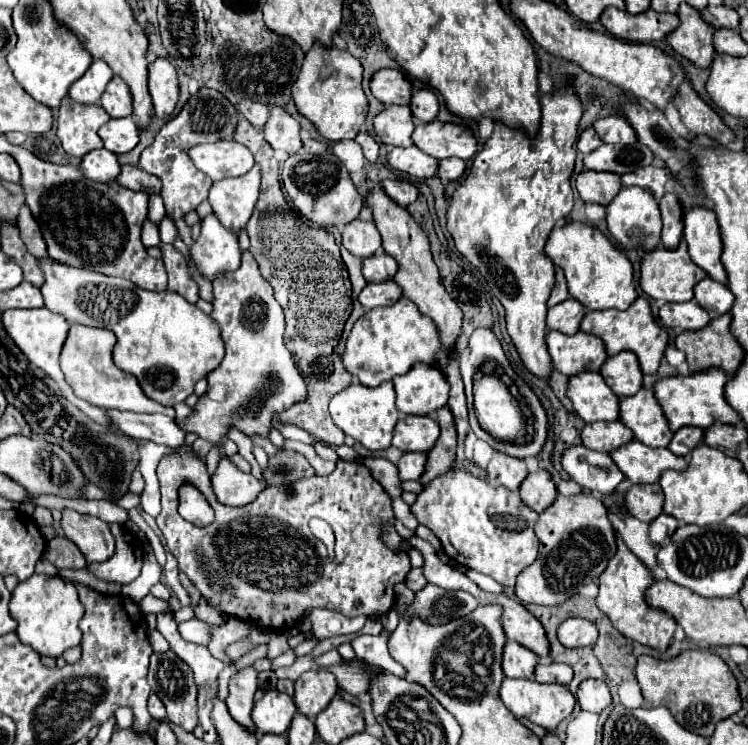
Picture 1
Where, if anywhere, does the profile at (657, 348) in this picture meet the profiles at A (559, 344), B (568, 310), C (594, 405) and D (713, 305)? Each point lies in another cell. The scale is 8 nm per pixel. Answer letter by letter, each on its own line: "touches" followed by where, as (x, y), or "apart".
A: touches (598, 337)
B: touches (581, 319)
C: apart
D: apart

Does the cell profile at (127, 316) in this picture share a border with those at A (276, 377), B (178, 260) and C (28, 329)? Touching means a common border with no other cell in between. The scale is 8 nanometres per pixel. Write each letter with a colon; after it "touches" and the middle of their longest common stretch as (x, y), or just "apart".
A: touches (222, 339)
B: touches (181, 296)
C: touches (58, 313)

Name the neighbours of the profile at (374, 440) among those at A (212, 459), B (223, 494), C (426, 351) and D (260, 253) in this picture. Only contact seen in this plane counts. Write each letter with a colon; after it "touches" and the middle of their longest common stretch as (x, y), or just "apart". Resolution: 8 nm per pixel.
A: apart
B: apart
C: touches (372, 386)
D: touches (329, 411)

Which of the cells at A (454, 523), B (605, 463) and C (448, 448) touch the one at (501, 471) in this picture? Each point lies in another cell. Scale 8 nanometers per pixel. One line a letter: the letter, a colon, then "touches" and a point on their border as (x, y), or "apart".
A: touches (501, 485)
B: apart
C: apart

